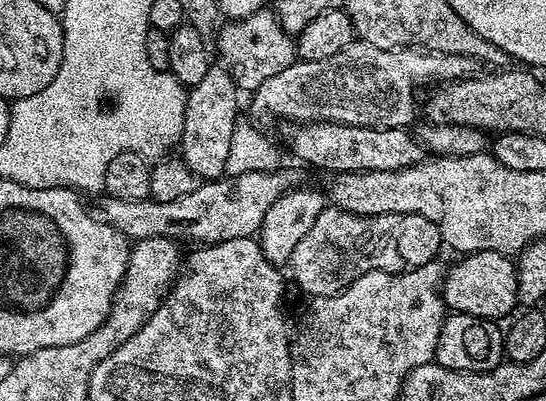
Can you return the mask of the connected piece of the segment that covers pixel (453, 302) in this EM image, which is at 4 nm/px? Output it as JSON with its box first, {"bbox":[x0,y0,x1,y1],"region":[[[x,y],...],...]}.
{"bbox":[443,251,519,321],"region":[[[497,251],[468,253],[460,256],[458,260],[452,269],[450,266],[446,270],[443,279],[444,306],[456,313],[482,317],[485,321],[499,321],[507,316],[510,318],[519,305],[517,291],[519,271],[516,262],[508,254]]]}

